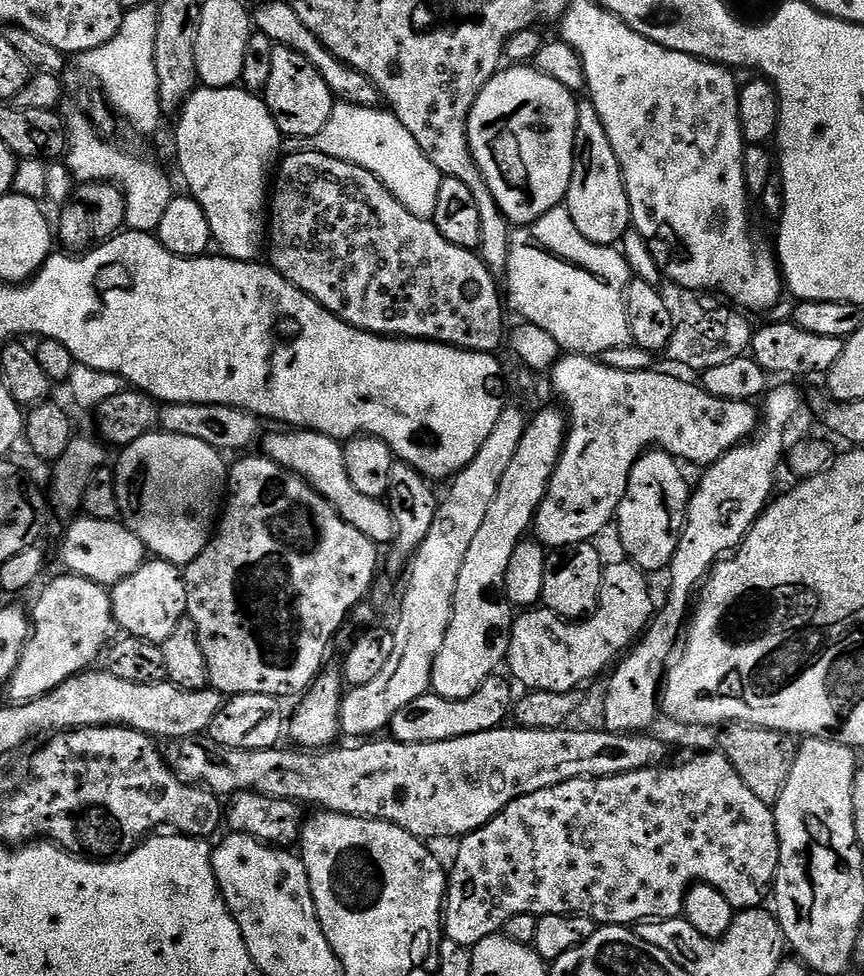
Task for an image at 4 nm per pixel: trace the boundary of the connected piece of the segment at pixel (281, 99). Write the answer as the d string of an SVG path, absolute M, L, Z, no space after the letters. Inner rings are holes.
M279 46L273 47L272 77L268 87L263 89L262 96L285 137L315 138L326 126L334 103L330 86L326 86L316 67L302 54Z

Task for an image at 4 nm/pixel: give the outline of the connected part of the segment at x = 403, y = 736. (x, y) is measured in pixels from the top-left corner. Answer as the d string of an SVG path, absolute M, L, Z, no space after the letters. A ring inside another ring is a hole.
M500 674L489 676L478 691L470 694L465 700L447 700L435 694L414 698L410 706L402 706L394 714L390 725L391 739L403 744L429 744L442 742L450 738L462 738L466 734L478 734L491 728L501 727L509 719L514 708L512 688L500 677Z

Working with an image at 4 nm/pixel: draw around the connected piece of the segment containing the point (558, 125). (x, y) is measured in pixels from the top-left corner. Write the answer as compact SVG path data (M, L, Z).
M508 66L493 76L470 110L468 141L472 157L509 225L533 224L542 214L561 207L567 201L576 169L576 127L580 113L577 97L572 96L575 96L573 89L535 66Z

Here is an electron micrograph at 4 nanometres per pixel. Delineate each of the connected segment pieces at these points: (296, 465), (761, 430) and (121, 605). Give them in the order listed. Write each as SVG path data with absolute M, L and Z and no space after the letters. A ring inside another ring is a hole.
M284 431L288 432L272 432L268 437L263 437L263 455L291 472L297 472L336 507L336 512L346 523L354 526L354 530L362 530L362 534L366 534L366 538L370 538L378 546L391 545L396 538L396 519L383 499L375 500L362 494L362 490L358 490L354 482L350 482L350 474L346 472L344 461L344 444L321 432Z
M780 382L776 389L773 387L763 397L762 415L751 437L736 448L731 448L722 458L718 458L718 462L703 469L704 477L697 488L695 485L688 501L688 517L680 535L678 550L666 569L668 597L661 608L659 605L651 624L645 628L635 647L615 665L614 671L607 677L603 724L607 731L640 734L651 729L648 727L655 722L656 712L658 716L662 704L666 669L685 631L694 604L694 593L707 579L712 565L740 547L745 534L773 499L776 467L779 464L781 467L786 456L784 435L792 419L800 412L800 392L792 384L795 383Z
M159 558L145 559L141 568L134 570L130 578L122 578L122 582L111 585L110 591L115 627L121 633L142 638L151 644L164 644L188 614L183 571Z

